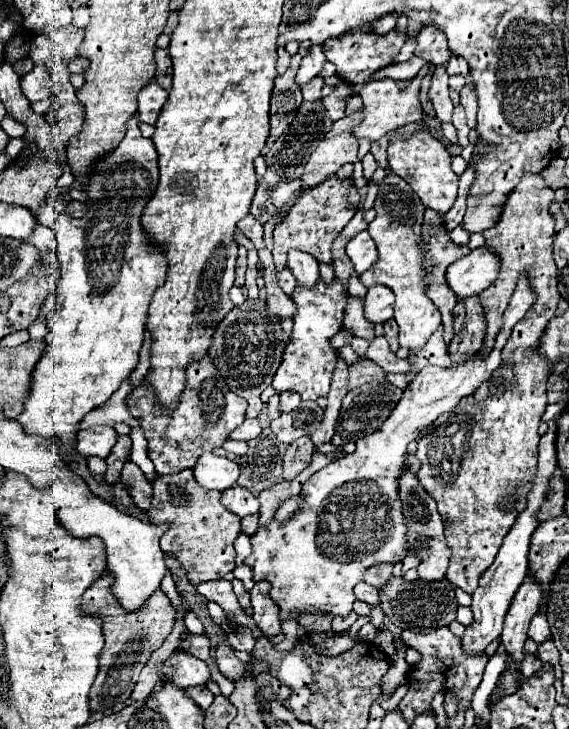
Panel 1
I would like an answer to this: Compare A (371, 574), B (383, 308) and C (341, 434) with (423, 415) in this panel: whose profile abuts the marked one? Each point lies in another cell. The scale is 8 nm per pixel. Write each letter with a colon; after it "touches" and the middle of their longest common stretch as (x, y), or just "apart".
A: touches (375, 565)
B: apart
C: touches (384, 421)

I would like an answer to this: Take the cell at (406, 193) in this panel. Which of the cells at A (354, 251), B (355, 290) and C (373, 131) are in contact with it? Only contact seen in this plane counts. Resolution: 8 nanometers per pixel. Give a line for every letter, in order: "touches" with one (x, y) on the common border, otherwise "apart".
A: touches (376, 248)
B: touches (361, 282)
C: apart

